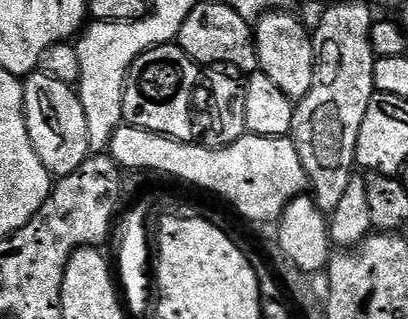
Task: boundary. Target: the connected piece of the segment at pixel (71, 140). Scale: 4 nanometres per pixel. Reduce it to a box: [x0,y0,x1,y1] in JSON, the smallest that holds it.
[23,73,88,177]

